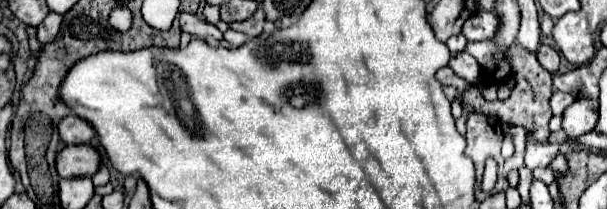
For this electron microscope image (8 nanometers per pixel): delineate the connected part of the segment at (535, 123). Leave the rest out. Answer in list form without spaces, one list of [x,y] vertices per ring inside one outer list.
[[[514,43],[508,51],[508,59],[510,59],[510,67],[512,67],[512,75],[516,77],[516,87],[512,89],[510,99],[486,101],[481,96],[480,88],[476,85],[468,88],[462,93],[462,115],[456,120],[456,128],[462,135],[466,133],[466,121],[470,111],[484,113],[486,116],[496,116],[499,121],[505,123],[518,123],[524,125],[538,141],[546,141],[550,135],[548,129],[548,121],[552,117],[550,111],[550,95],[552,95],[552,75],[542,69],[542,65],[538,63],[536,55],[530,51],[524,51],[518,43]]]

